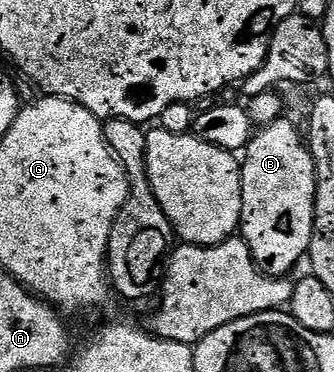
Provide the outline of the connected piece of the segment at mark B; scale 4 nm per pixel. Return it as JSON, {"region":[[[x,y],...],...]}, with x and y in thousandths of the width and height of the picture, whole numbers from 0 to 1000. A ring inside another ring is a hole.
{"region":[[[847,312],[811,339],[775,347],[731,406],[725,441],[725,605],[719,634],[743,656],[754,699],[787,737],[853,747],[892,702],[913,696],[934,656],[940,540],[946,538],[946,441],[901,347]]]}

